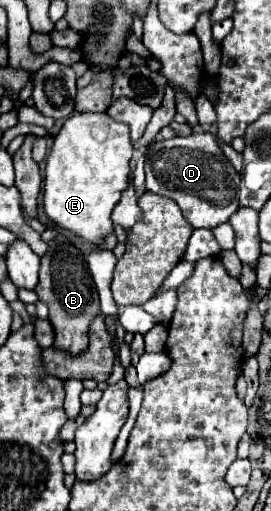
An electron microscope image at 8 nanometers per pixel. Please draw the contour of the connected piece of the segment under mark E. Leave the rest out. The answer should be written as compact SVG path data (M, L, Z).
M74 113L68 117L58 131L44 169L44 211L50 221L58 227L98 245L108 233L112 233L112 211L118 205L122 191L128 187L132 143L130 127L126 123L114 121L108 113Z

